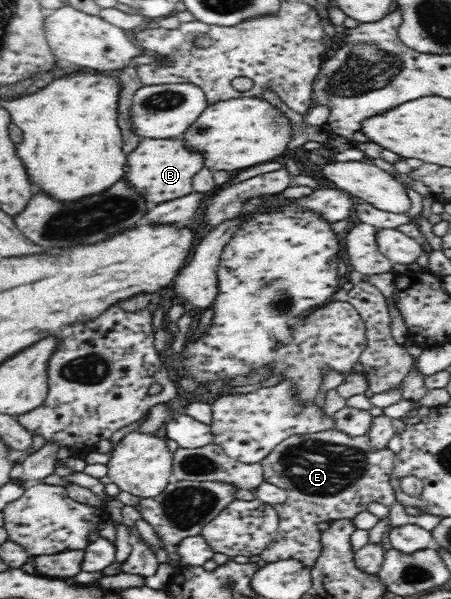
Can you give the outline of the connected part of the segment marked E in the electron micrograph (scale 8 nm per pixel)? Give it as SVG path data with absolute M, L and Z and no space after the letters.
M335 429L292 435L279 443L261 465L264 481L285 489L287 499L273 505L279 518L277 535L259 554L261 564L296 559L311 571L322 550L319 523L351 519L373 501L388 506L396 500L389 483L395 454L388 447L373 447L367 434L353 437Z

